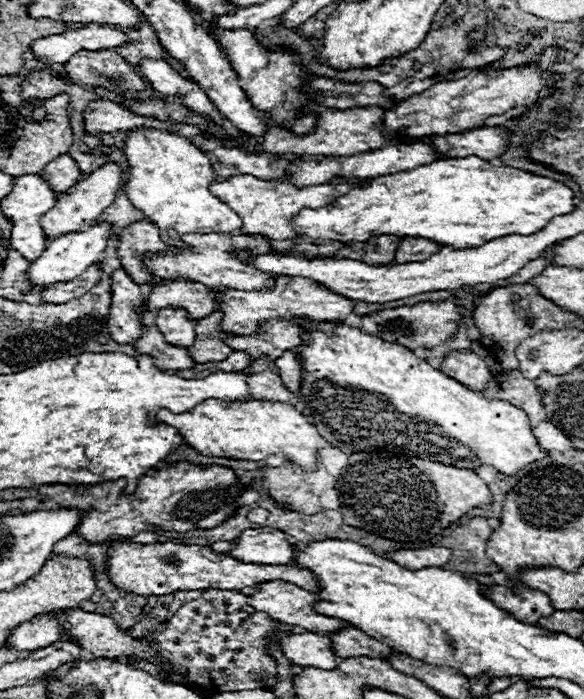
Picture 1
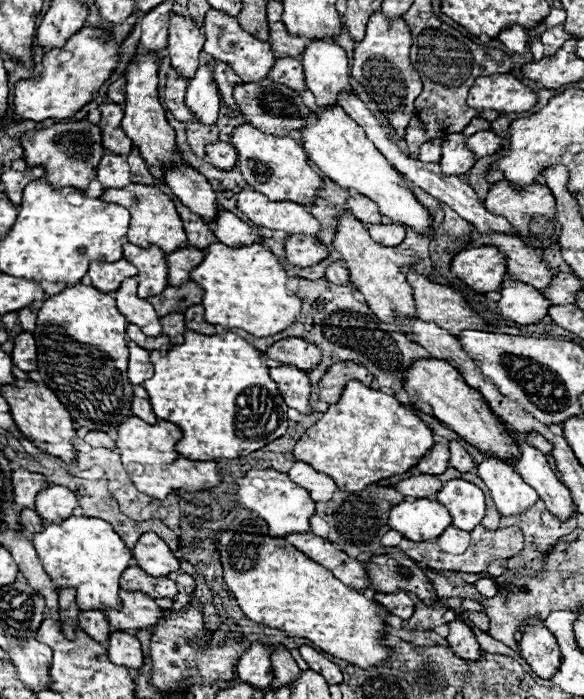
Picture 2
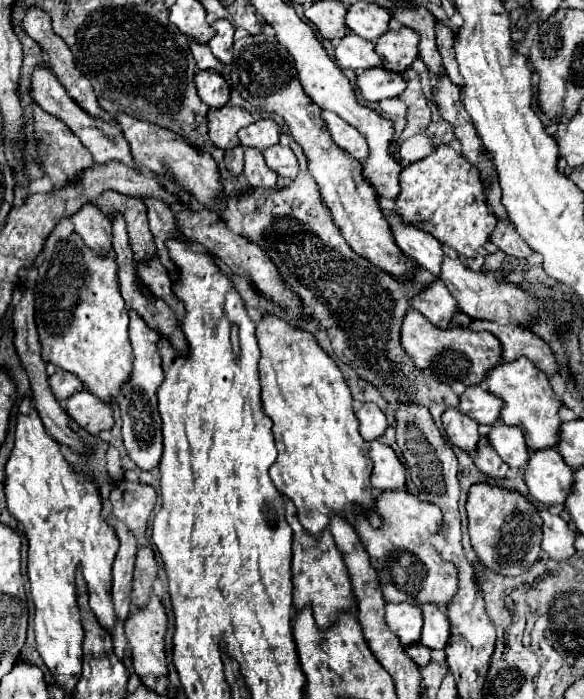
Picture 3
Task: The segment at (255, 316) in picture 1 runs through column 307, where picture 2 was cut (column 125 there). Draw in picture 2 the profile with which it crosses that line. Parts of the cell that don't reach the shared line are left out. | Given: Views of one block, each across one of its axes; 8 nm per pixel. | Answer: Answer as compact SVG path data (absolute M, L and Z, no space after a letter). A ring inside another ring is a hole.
M126 278L120 288L116 290L116 302L118 302L118 310L126 316L126 320L130 324L136 324L144 330L144 334L148 336L160 336L162 334L162 326L160 320L154 312L154 308L136 296L136 280L134 278Z

